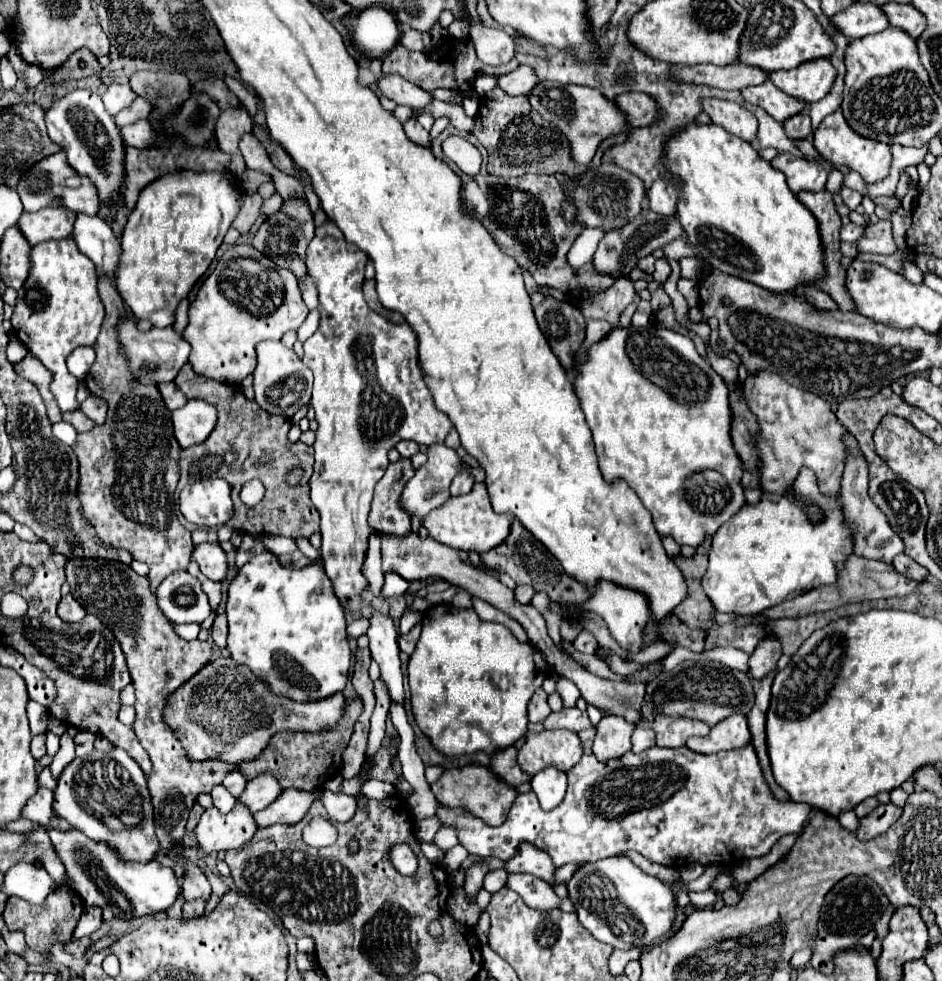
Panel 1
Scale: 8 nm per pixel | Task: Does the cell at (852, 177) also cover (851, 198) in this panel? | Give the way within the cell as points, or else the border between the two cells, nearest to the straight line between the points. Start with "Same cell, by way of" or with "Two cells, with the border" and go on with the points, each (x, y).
Two cells, with the border (843, 186), (847, 186), (847, 188), (852, 188), (853, 190), (857, 190), (857, 192), (860, 192), (861, 194), (863, 194), (863, 196)

